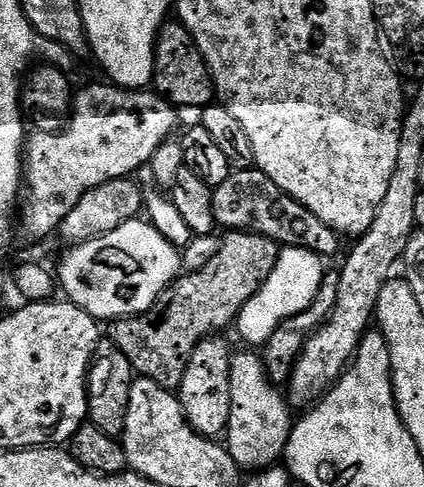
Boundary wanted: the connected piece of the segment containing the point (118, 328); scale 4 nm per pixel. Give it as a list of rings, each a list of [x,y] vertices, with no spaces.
[[[229,231],[220,239],[220,251],[214,255],[200,272],[181,274],[158,297],[158,301],[148,311],[140,315],[128,315],[124,319],[114,319],[107,324],[106,335],[130,361],[137,376],[154,381],[170,392],[182,385],[186,365],[194,349],[203,339],[215,336],[223,327],[237,322],[240,311],[262,289],[262,285],[274,273],[274,265],[281,253],[281,246],[273,239],[255,235],[249,231]]]

